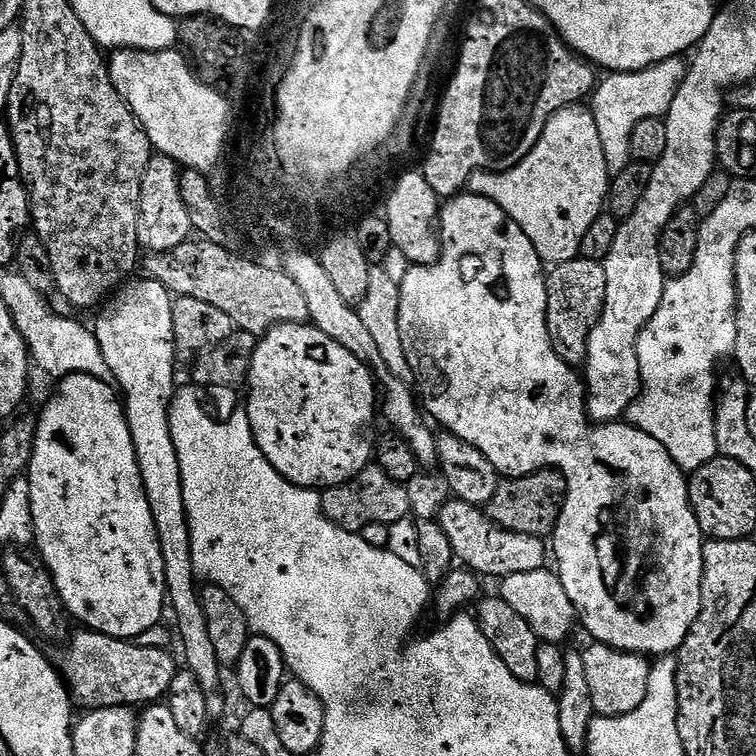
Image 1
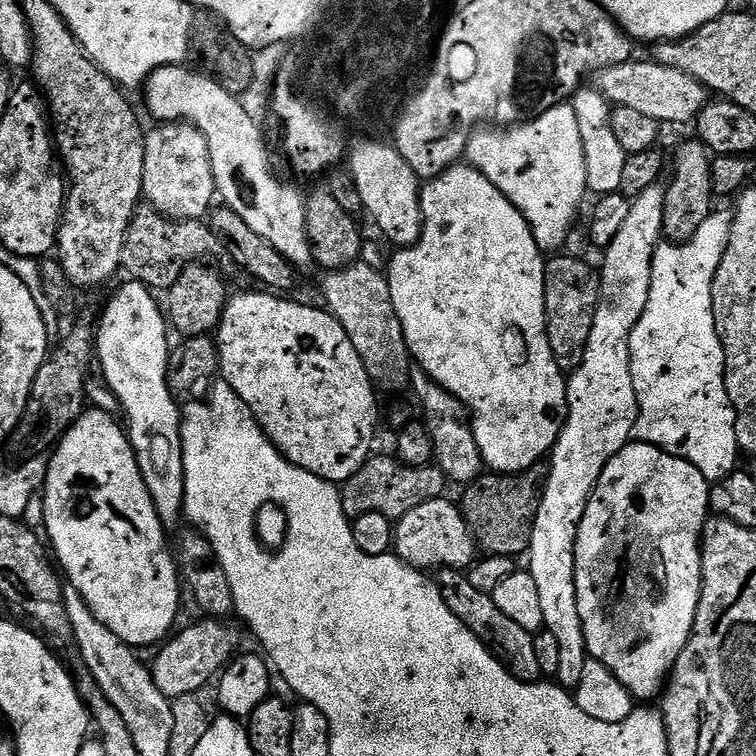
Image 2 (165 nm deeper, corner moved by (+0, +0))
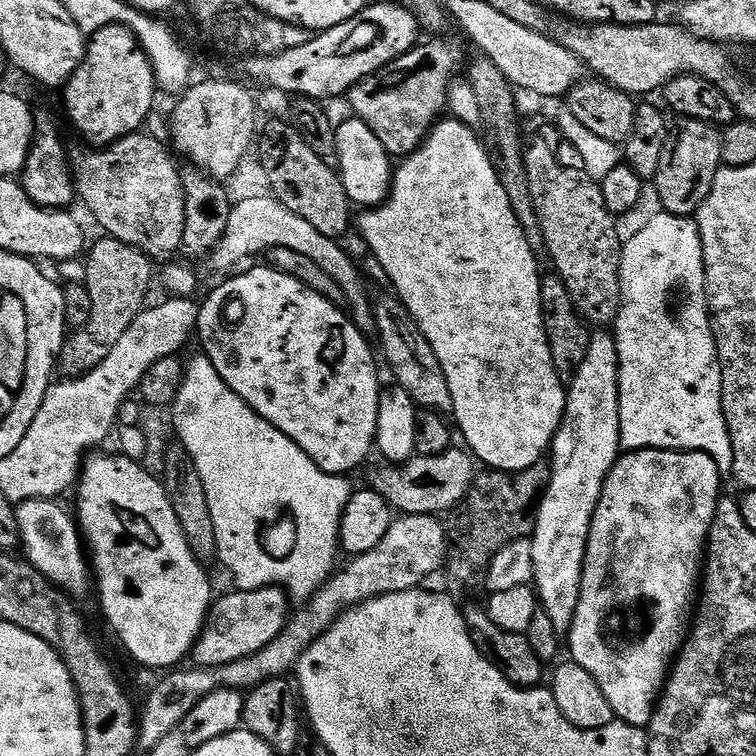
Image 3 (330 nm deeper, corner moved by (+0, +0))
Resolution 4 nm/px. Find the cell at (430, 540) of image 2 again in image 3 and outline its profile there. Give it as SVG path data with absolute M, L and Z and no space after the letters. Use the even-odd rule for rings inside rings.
M397 515L392 521L390 530L386 530L386 538L374 546L374 550L366 550L366 554L353 556L344 569L341 567L330 576L327 583L319 588L307 601L308 604L300 613L293 615L288 624L258 654L238 658L238 662L230 662L221 668L205 670L192 666L189 672L173 671L148 696L145 708L138 720L138 744L141 749L151 750L166 738L166 734L177 731L180 723L202 702L208 692L218 686L222 688L239 688L251 690L262 682L273 680L275 676L287 677L295 669L300 656L318 637L324 635L349 608L357 604L365 604L386 594L398 594L402 590L421 587L427 576L445 567L448 558L448 533L445 525L434 516Z

